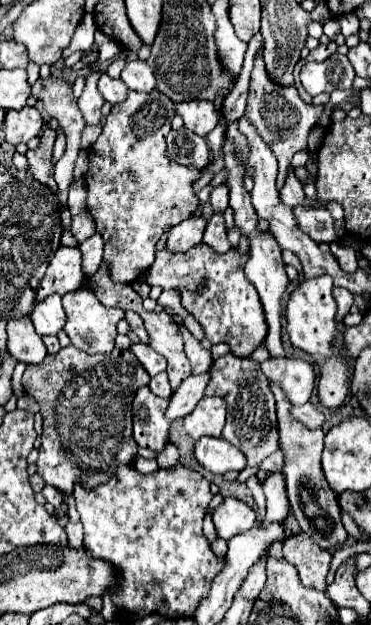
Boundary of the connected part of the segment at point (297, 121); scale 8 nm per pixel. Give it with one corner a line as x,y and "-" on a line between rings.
255,57
255,69
251,75
251,89
249,89
249,99
247,99
247,111
245,115
249,121
257,127
261,133
263,141
273,149
277,161
279,161
279,173
277,173
277,185
283,187
285,179
289,175
291,167
291,157
297,151
306,151
311,157
308,148
308,135
313,125
317,125
321,117
323,107
321,105
307,105
299,95
295,87
279,87
275,85
263,67
263,57

